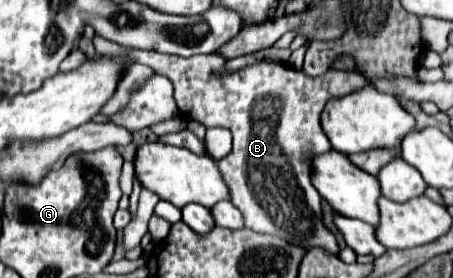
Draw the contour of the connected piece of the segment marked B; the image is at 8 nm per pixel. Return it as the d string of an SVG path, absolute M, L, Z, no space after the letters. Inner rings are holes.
M94 37L94 47L98 55L130 55L138 63L144 63L152 67L156 73L168 77L174 85L174 99L182 115L186 115L190 121L198 121L204 127L224 127L230 129L234 135L234 147L232 151L218 161L218 169L222 173L222 179L230 191L230 201L242 211L244 225L268 235L284 237L288 243L300 245L300 247L322 247L332 253L338 253L338 245L334 235L324 227L322 223L322 211L320 211L320 195L314 189L310 181L310 161L318 153L324 153L330 149L330 141L326 139L322 125L320 125L320 113L330 97L340 97L346 93L352 93L354 89L364 87L368 81L360 77L358 73L348 71L328 71L320 77L308 77L304 73L290 73L294 71L288 65L276 65L276 63L256 63L246 69L240 69L226 77L216 77L214 71L220 71L224 65L224 59L220 55L194 55L194 57L178 57L178 55L164 55L156 51L140 51L140 49L126 49L112 41L106 41L102 37Z

